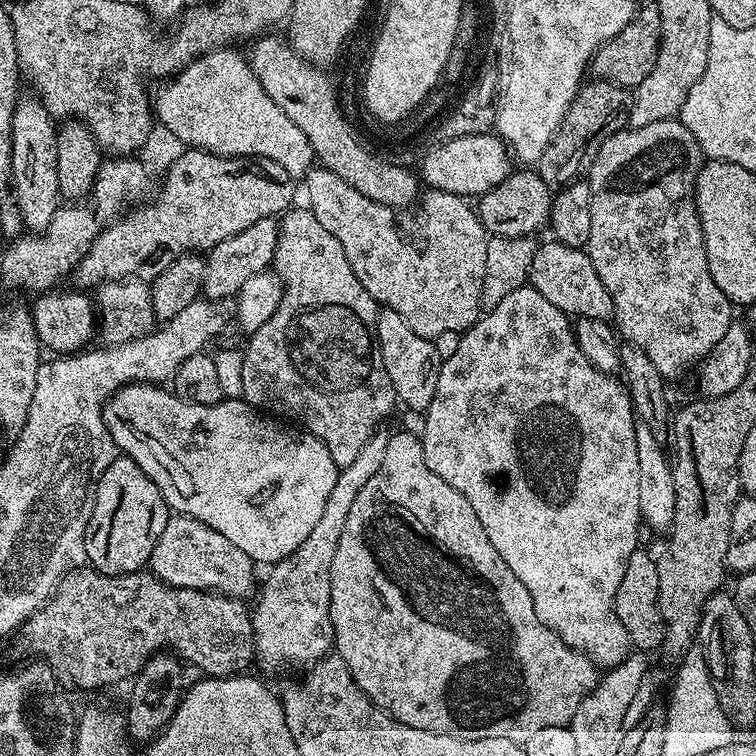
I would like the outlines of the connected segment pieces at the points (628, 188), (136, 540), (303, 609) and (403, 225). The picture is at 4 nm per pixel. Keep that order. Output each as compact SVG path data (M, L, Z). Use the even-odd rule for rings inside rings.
M673 118L662 122L650 122L650 126L641 128L629 126L623 132L615 132L592 157L590 167L586 172L592 190L590 238L586 251L590 262L594 262L594 270L598 270L598 278L602 278L602 286L606 286L606 290L610 290L610 298L614 302L612 314L615 327L627 343L646 350L650 362L654 362L654 366L658 366L658 370L666 378L682 375L691 364L692 367L699 365L700 361L710 354L710 350L714 350L714 346L718 346L718 342L722 342L726 330L730 330L730 326L734 323L734 316L732 316L734 305L731 300L726 298L726 294L722 294L722 290L718 290L718 286L710 274L710 266L706 258L706 242L702 238L702 226L696 209L696 176L705 163L704 151L698 146L694 134L690 134L690 130L686 130L686 126L679 118Z
M117 455L116 460L110 462L110 466L100 475L100 481L96 484L94 510L90 514L84 539L88 564L104 576L125 576L141 571L151 561L152 551L154 546L158 546L158 538L162 538L162 530L166 530L169 515L168 503L164 501L152 479L129 456Z
M384 430L377 431L376 435L370 437L370 439L368 439L368 441L366 442L366 446L364 446L362 448L362 450L360 450L358 452L358 458L354 458L354 462L350 462L350 466L346 466L345 468L341 468L341 469L339 469L339 471L337 471L336 481L334 482L334 490L333 490L333 492L331 492L330 498L326 502L326 507L324 509L322 509L322 514L319 516L318 522L316 523L316 525L314 525L314 531L312 531L311 534L309 534L309 536L306 538L306 542L302 542L302 546L298 546L298 550L294 550L294 554L290 554L286 558L282 558L276 564L271 565L271 567L269 567L267 569L268 581L266 581L265 584L263 581L262 587L259 589L259 592L258 592L258 597L260 596L260 601L257 602L256 608L255 608L255 604L254 604L254 607L251 609L252 635L255 636L255 638L256 638L256 655L254 657L254 660L255 660L255 663L258 665L258 668L259 668L259 664L260 664L260 668L262 671L264 671L264 672L280 672L283 670L283 668L300 668L299 670L304 670L304 669L307 669L309 666L315 664L316 661L323 660L325 656L329 655L329 653L331 653L333 651L334 641L332 638L332 623L330 622L330 562L334 558L334 550L338 550L338 538L342 538L342 526L346 526L346 518L350 518L350 509L354 507L354 501L356 501L356 499L358 498L358 493L360 491L362 491L362 486L366 486L366 482L370 482L370 478L374 478L374 474L378 474L378 469L380 467L382 467L382 458L386 455L386 442L388 441L388 437L389 437L389 433L387 431L385 431L385 432L384 432Z
M323 166L309 168L302 184L308 191L307 207L312 209L314 218L322 222L322 227L342 242L342 250L346 250L350 270L354 270L358 282L366 286L377 305L402 314L402 318L410 322L414 334L429 338L444 336L447 332L463 334L480 319L482 278L486 278L486 246L490 237L482 226L477 209L473 205L471 208L465 197L428 190L411 210L397 210L366 198L366 194L354 190L350 182L342 182L338 174Z

